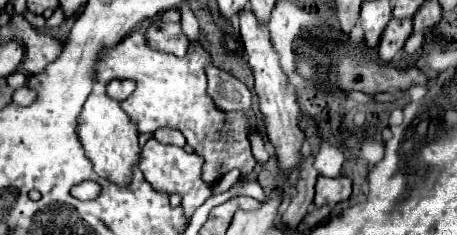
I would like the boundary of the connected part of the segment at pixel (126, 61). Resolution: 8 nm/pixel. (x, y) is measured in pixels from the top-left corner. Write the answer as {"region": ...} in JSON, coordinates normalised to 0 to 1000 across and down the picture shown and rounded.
{"region":[[[315,89],[302,123],[280,140],[258,191],[228,200],[210,260],[208,328],[214,353],[234,362],[247,336],[293,336],[298,387],[267,438],[267,464],[289,515],[302,523],[302,557],[341,557],[350,540],[394,549],[416,626],[446,668],[442,753],[451,779],[473,779],[503,719],[525,719],[530,753],[551,736],[560,677],[547,643],[543,532],[560,523],[551,472],[543,481],[490,481],[473,464],[464,413],[451,396],[451,277],[460,234],[438,191],[416,191],[407,243],[389,251],[376,226],[341,217],[324,191],[315,140],[328,98]]]}

